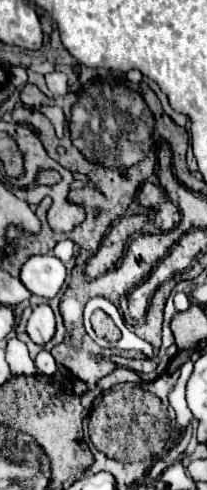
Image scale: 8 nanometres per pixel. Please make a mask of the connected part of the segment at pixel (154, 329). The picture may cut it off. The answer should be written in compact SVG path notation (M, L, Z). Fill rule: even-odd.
M176 276L172 280L166 280L164 284L158 286L158 290L154 292L148 312L146 312L146 320L144 324L136 330L136 334L144 340L150 340L154 352L158 352L160 348L160 330L162 330L162 310L164 310L164 302L168 298L168 294L172 292L172 288L178 284L178 280L184 280L184 276Z

